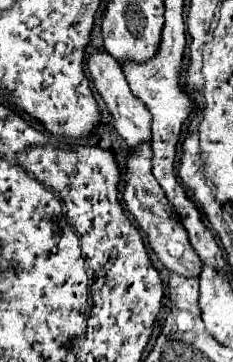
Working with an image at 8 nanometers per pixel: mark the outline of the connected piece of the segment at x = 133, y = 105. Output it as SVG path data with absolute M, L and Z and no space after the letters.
M96 50L94 56L88 62L88 72L94 80L94 86L98 90L98 94L102 96L102 100L106 102L110 114L114 116L114 128L116 132L126 140L128 148L136 148L142 142L152 142L152 132L150 132L150 122L152 122L152 114L148 112L148 108L132 94L132 90L128 88L128 82L124 78L124 72L120 68L118 62L112 60L112 56L108 56L106 50Z

